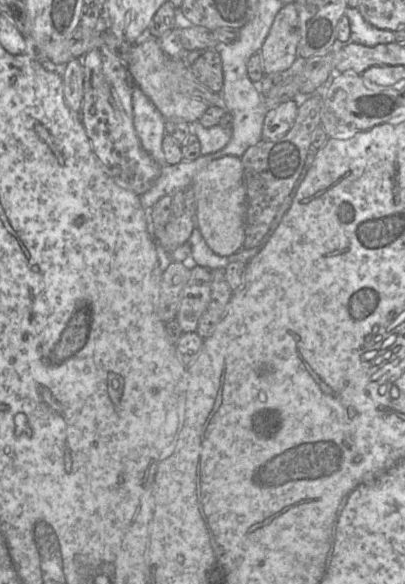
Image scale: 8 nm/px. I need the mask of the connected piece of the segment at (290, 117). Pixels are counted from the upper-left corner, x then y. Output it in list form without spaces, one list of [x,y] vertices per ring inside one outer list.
[[[290,100],[268,108],[262,128],[262,138],[275,140],[286,134],[295,121],[298,105],[299,100]]]

